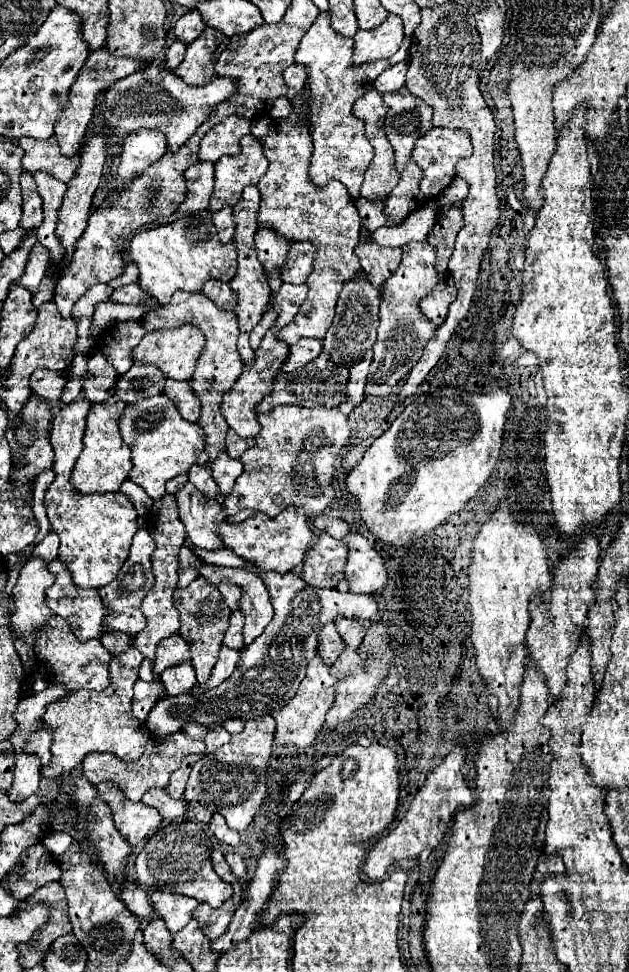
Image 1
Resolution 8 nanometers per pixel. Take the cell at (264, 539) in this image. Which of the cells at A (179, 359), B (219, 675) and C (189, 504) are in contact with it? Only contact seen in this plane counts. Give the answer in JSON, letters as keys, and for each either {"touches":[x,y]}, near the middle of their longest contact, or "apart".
{"A":"apart","B":"apart","C":{"touches":[220,536]}}

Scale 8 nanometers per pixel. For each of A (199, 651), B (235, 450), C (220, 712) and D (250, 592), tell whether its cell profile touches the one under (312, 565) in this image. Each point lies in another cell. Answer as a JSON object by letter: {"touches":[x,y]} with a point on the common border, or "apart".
{"A":"apart","B":"apart","C":{"touches":[314,586]},"D":"apart"}

